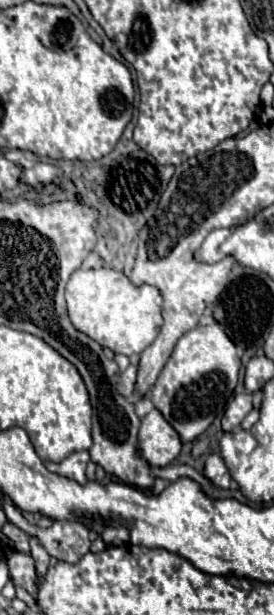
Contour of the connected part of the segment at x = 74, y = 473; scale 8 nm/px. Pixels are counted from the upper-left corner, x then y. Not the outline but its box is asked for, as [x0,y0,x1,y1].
[46,451,90,483]

